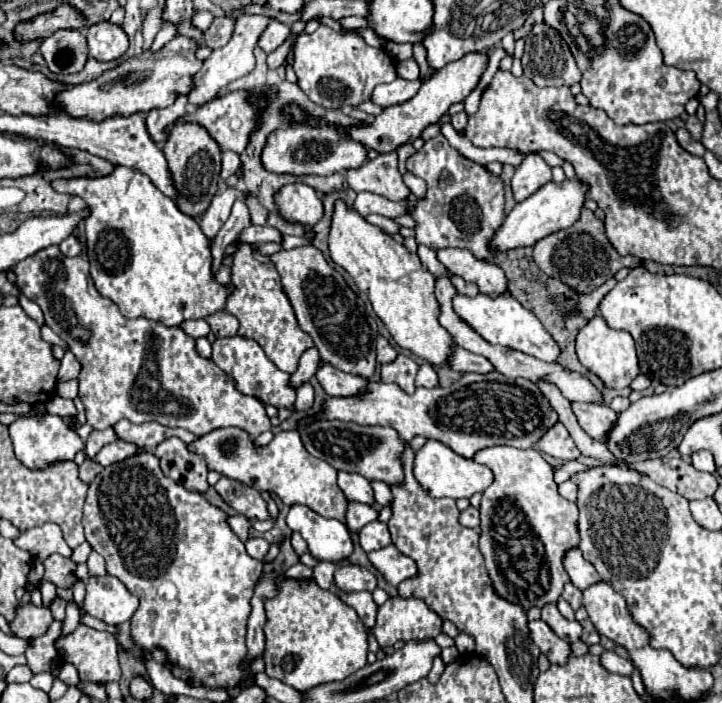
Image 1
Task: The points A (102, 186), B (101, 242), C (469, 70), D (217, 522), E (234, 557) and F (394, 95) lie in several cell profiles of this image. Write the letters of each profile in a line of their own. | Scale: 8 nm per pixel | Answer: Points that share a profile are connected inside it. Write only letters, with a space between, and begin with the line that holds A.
A B
C
D E
F

